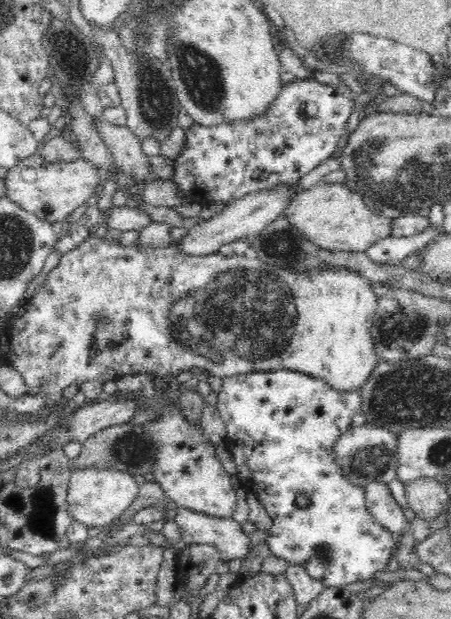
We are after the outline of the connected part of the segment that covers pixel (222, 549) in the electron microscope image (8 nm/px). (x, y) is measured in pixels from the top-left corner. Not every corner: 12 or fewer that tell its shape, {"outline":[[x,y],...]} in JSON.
{"outline":[[175,506],[186,545],[213,545],[221,560],[245,559],[250,537],[233,518]]}

